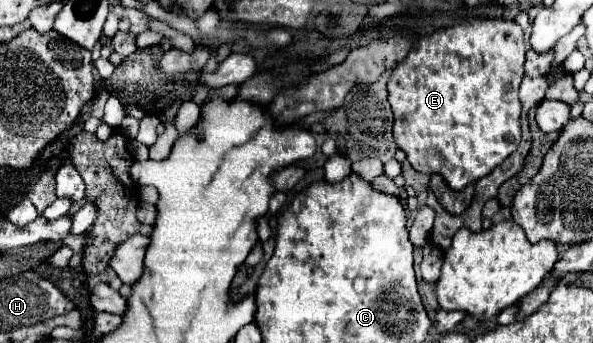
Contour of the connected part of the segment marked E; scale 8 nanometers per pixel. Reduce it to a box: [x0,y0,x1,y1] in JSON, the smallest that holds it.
[388,19,526,191]

